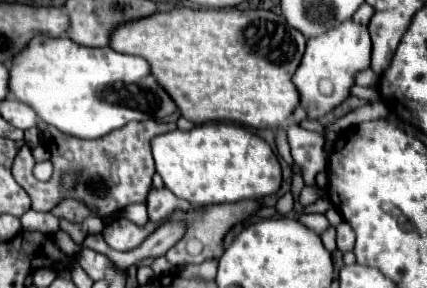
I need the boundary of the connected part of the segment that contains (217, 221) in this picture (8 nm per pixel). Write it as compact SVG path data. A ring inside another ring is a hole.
M238 201L238 203L222 203L222 205L210 205L210 207L192 207L190 211L174 211L168 221L185 221L186 235L166 253L166 259L174 265L174 267L182 267L182 265L198 265L204 263L208 259L220 259L220 255L224 253L224 237L226 233L236 225L242 223L244 219L248 219L250 215L254 215L260 209L258 201Z

